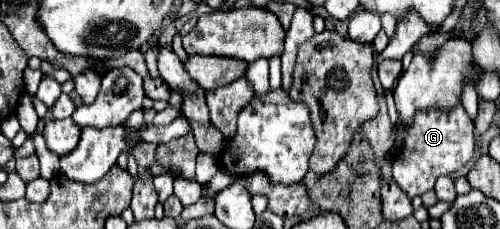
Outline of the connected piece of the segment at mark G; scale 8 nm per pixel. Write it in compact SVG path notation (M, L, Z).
M463 104L455 110L431 108L415 114L415 122L407 126L407 136L403 140L401 156L392 164L392 177L411 198L421 196L433 188L435 180L443 174L453 174L461 170L473 156L475 136L473 120L465 112Z

